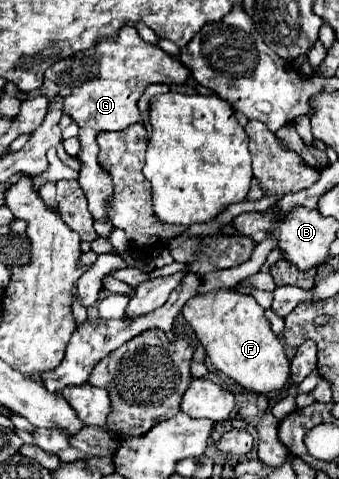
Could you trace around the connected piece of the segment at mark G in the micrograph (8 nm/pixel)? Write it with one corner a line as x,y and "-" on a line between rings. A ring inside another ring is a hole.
125,25
117,39
99,41
95,47
61,59
45,71
45,81
39,93
47,95
49,101
55,95
65,95
65,113
69,113
79,125
81,151
77,157
83,161
83,169
79,172
78,181
87,195
88,209
95,219
109,221
107,205
113,197
111,173
99,165
99,147
95,145
97,133
119,131
139,123
141,111
137,101
149,85
185,85
189,77
189,69
177,57
165,53
159,45
143,41
133,25

